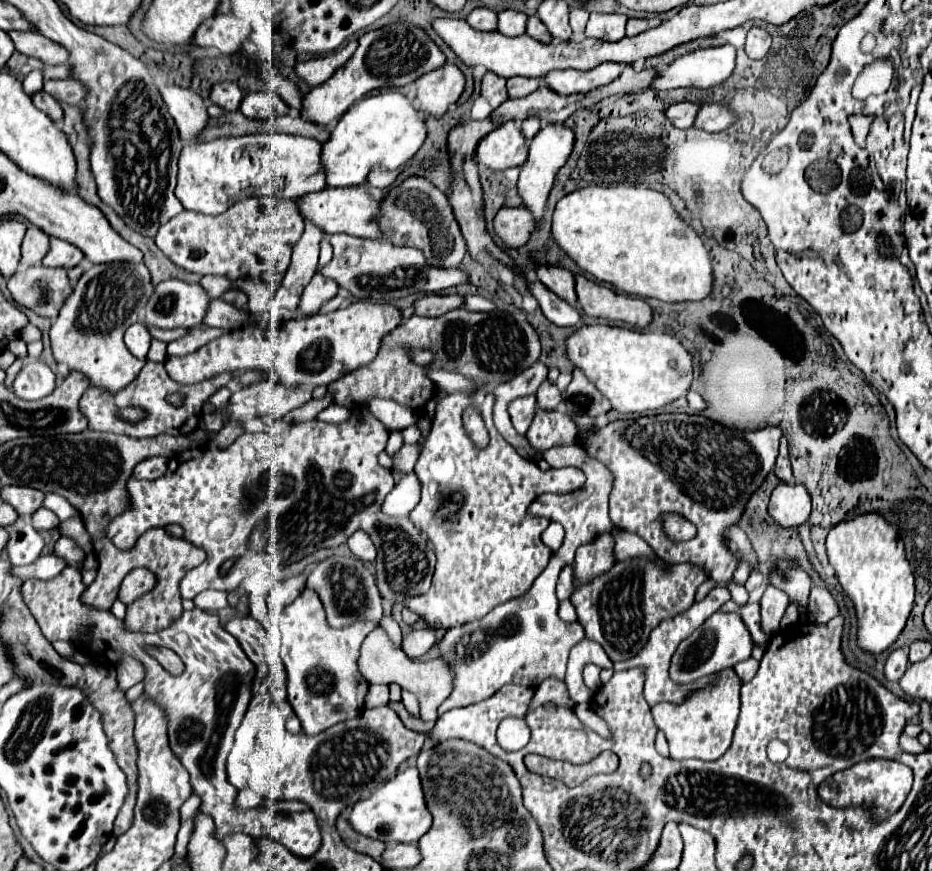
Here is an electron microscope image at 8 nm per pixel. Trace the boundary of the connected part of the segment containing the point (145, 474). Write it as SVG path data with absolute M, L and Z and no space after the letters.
M149 457L135 465L133 477L135 479L155 479L161 477L167 471L167 459L165 457Z

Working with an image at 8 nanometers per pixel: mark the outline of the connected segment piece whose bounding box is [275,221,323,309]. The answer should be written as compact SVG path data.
M309 221L305 223L305 233L297 241L291 257L291 265L277 289L277 301L283 309L296 309L301 297L301 291L311 281L311 277L317 271L317 259L319 259L319 241L321 241L321 229L313 227Z

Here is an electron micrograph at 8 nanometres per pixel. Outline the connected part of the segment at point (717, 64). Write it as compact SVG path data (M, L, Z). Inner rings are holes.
M729 43L687 53L659 69L659 77L653 83L653 89L711 89L721 85L735 69L735 53L737 49Z

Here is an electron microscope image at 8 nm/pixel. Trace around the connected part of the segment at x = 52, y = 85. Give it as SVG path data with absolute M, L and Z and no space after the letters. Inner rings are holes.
M49 79L43 85L43 91L49 93L53 99L67 103L67 105L79 105L83 101L83 87L81 83L73 79Z

